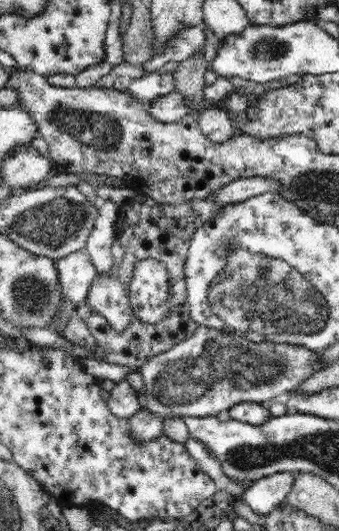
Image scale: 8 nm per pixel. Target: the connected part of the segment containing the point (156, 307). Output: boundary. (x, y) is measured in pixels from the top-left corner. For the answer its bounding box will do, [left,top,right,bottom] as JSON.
[129,259,170,323]

